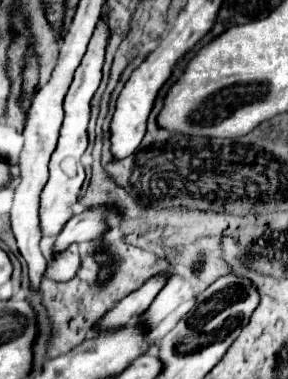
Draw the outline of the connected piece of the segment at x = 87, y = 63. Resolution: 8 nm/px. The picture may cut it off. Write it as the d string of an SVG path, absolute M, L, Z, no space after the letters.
M98 21L96 31L90 39L88 51L82 59L82 63L78 65L78 69L74 71L74 81L66 93L64 99L64 123L60 129L60 139L58 139L58 147L50 159L50 179L42 191L40 197L40 231L44 237L56 237L58 231L62 231L62 227L66 225L66 219L70 219L72 213L72 205L78 201L78 191L82 187L84 181L84 167L80 163L82 153L88 147L88 137L86 137L86 127L88 127L88 119L90 119L90 99L96 93L100 79L102 79L102 59L104 59L104 49L108 43L108 27L106 23Z

